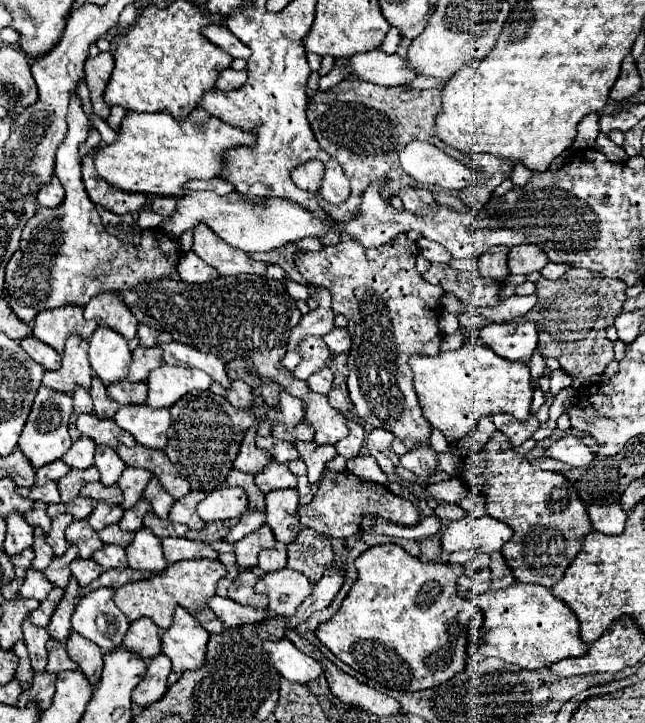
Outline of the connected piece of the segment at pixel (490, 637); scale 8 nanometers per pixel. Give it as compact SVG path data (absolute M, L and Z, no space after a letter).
M514 583L500 591L486 591L474 601L484 611L484 623L478 631L476 653L480 657L498 657L520 669L536 671L568 657L582 657L588 645L580 639L578 619L572 609L556 599L546 587Z

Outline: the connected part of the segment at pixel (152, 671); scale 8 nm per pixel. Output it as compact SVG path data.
M164 653L152 657L148 661L144 679L132 691L132 703L140 705L140 707L148 707L148 705L156 703L158 699L162 699L162 695L168 691L166 679L168 679L170 671L172 669L170 669L168 657Z

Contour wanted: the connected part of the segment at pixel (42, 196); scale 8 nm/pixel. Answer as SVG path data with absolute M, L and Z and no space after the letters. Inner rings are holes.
M54 177L52 183L40 187L36 199L38 199L38 203L40 203L42 207L58 207L60 201L64 201L64 189L62 189L60 181Z

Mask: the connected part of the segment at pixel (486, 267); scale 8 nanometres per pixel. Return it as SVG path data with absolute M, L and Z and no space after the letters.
M492 247L478 259L478 273L486 279L502 283L508 277L508 247Z

